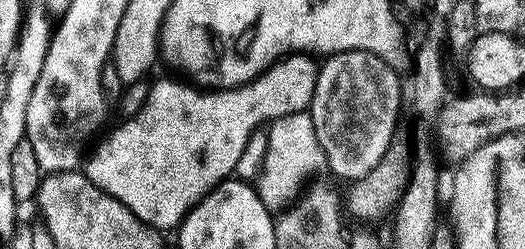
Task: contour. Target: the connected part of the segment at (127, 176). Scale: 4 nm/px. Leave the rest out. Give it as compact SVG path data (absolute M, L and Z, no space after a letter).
M287 54L279 59L276 59L266 71L256 76L255 79L249 80L247 83L240 84L234 88L200 90L190 83L187 83L188 85L178 84L175 80L159 80L155 85L152 83L147 90L147 100L141 106L141 110L137 115L126 117L126 119L122 121L124 124L117 125L92 152L90 149L89 155L85 160L85 175L87 175L94 184L105 186L106 192L113 198L117 198L141 222L151 225L151 227L156 230L164 230L163 228L171 228L171 230L178 229L179 225L182 224L185 217L187 217L187 213L190 212L204 196L209 195L218 184L223 183L224 180L228 179L228 177L234 173L235 167L237 166L237 158L241 158L241 150L245 150L245 142L249 142L251 135L254 134L260 126L266 125L273 120L280 120L282 116L288 116L294 112L306 112L310 109L317 75L316 61L311 61L314 59L307 54Z

